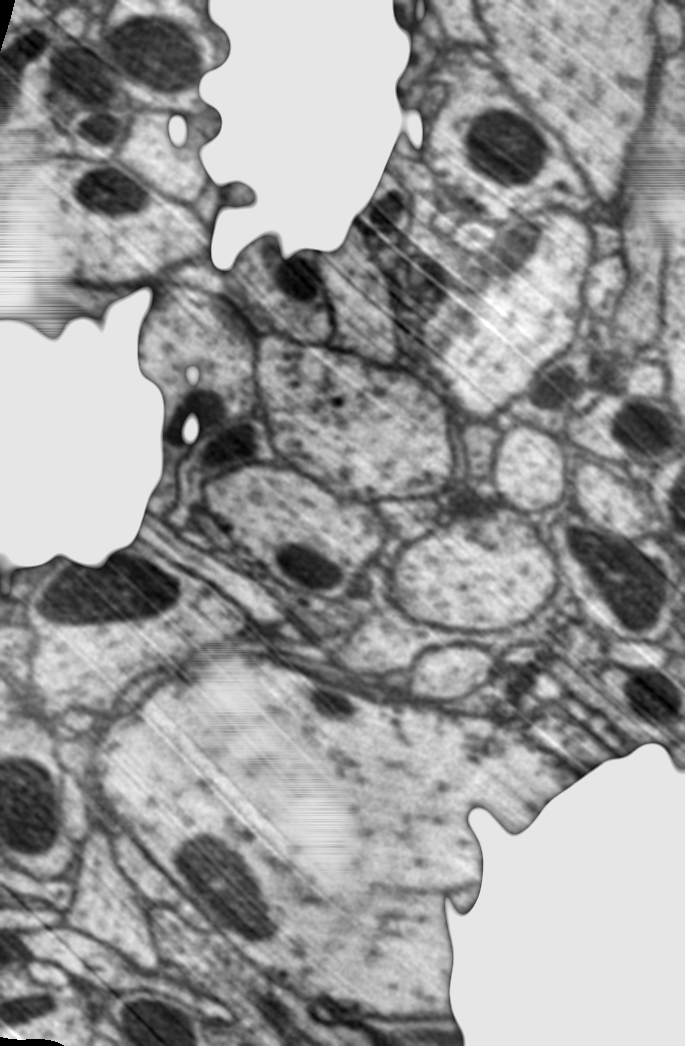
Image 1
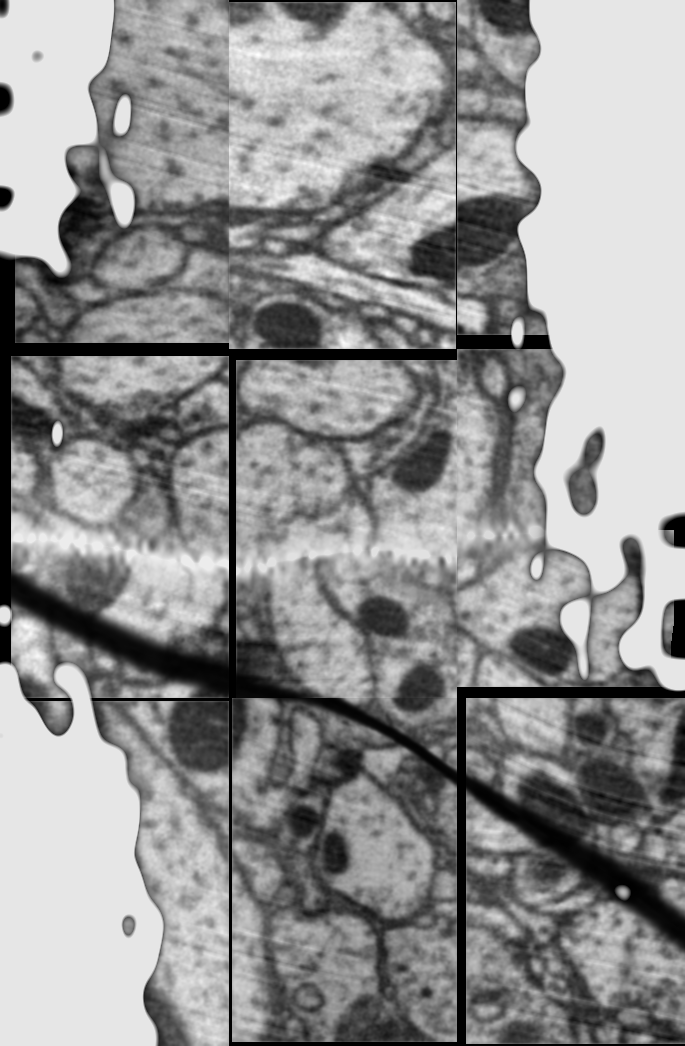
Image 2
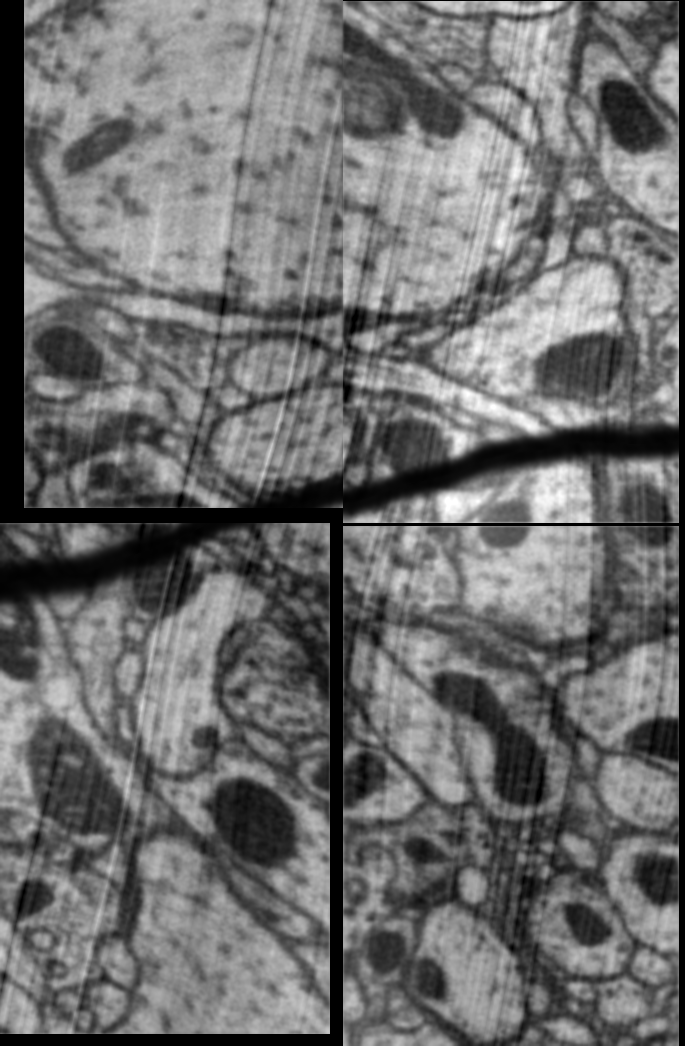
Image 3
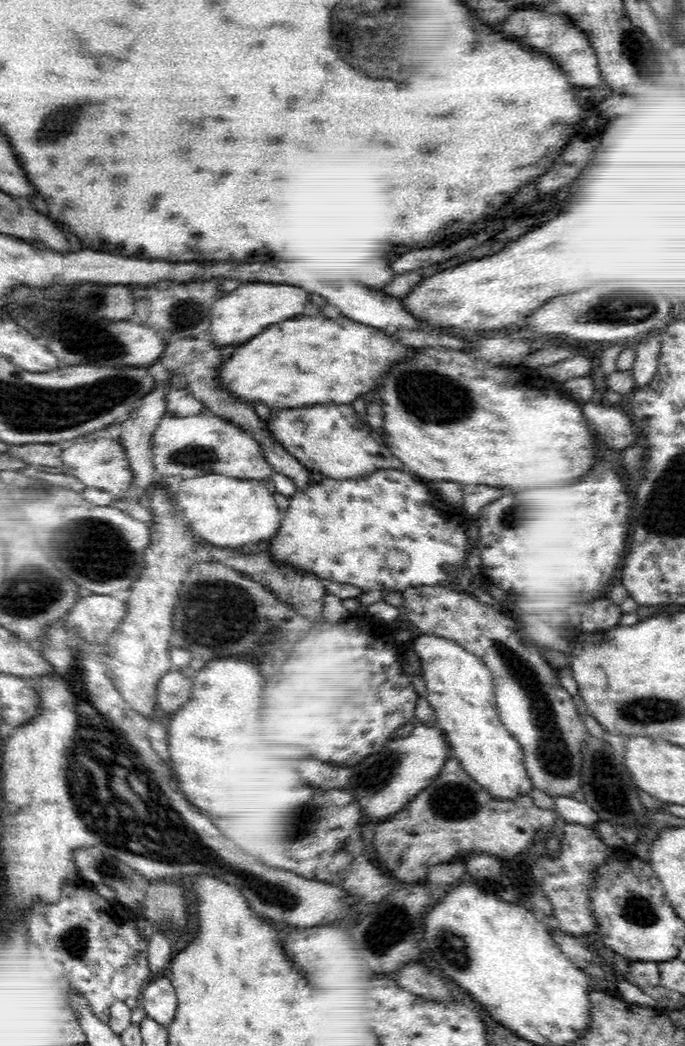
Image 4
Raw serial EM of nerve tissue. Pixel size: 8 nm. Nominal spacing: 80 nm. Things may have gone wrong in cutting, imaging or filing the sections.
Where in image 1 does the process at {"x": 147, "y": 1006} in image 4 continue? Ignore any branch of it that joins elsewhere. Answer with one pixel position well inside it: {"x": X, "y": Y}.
{"x": 670, "y": 30}

